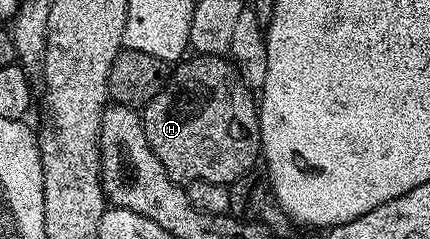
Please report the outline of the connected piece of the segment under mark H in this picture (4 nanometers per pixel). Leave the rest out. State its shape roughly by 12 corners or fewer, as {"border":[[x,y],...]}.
{"border":[[226,56],[176,64],[142,107],[169,179],[230,186],[261,157]]}

